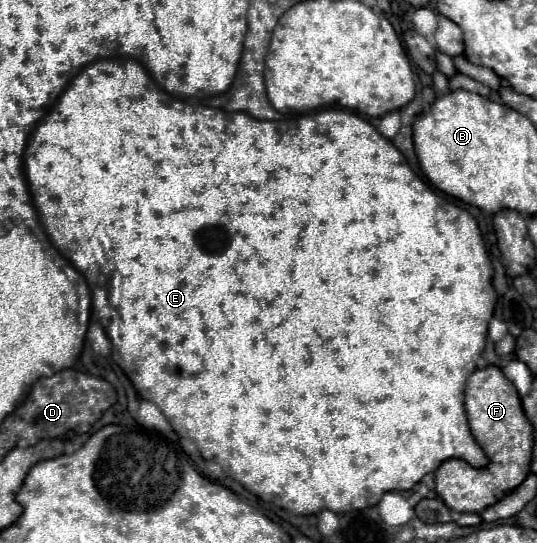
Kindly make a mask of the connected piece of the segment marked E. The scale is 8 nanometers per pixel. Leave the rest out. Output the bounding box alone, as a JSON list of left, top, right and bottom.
[23,59,497,515]

